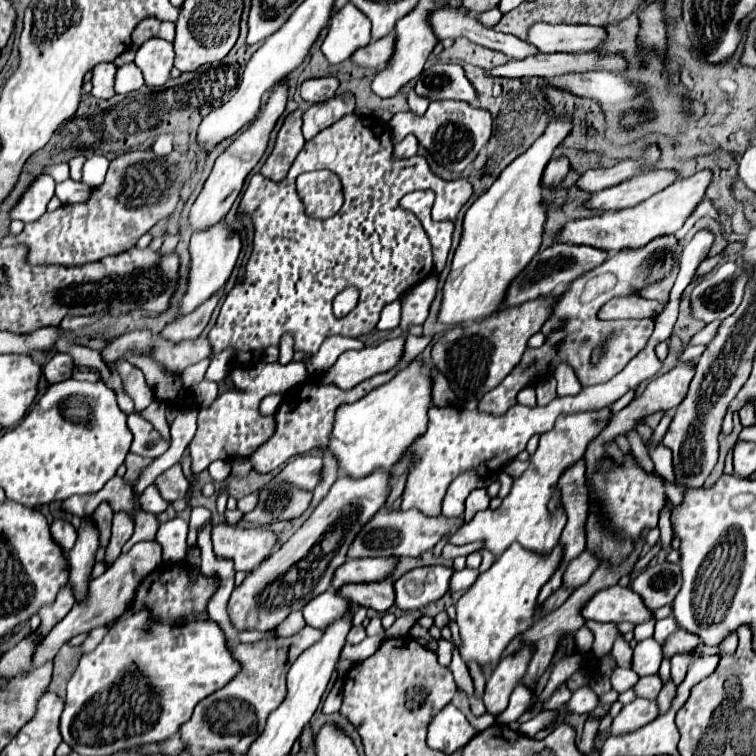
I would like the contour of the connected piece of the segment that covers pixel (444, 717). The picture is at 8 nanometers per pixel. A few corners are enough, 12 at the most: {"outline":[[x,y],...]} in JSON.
{"outline":[[455,706],[441,708],[427,726],[427,744],[453,754],[477,730]]}

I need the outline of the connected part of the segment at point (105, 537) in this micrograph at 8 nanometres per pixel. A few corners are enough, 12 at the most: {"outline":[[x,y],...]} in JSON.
{"outline":[[101,504],[93,512],[93,522],[101,530],[101,546],[109,544],[113,508]]}

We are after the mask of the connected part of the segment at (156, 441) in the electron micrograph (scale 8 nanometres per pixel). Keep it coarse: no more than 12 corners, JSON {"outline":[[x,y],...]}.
{"outline":[[135,412],[127,424],[133,454],[157,458],[168,449],[161,434]]}

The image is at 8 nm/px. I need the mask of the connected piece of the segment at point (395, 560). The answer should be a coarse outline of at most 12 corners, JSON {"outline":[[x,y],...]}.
{"outline":[[399,556],[347,560],[333,588],[389,580]]}

